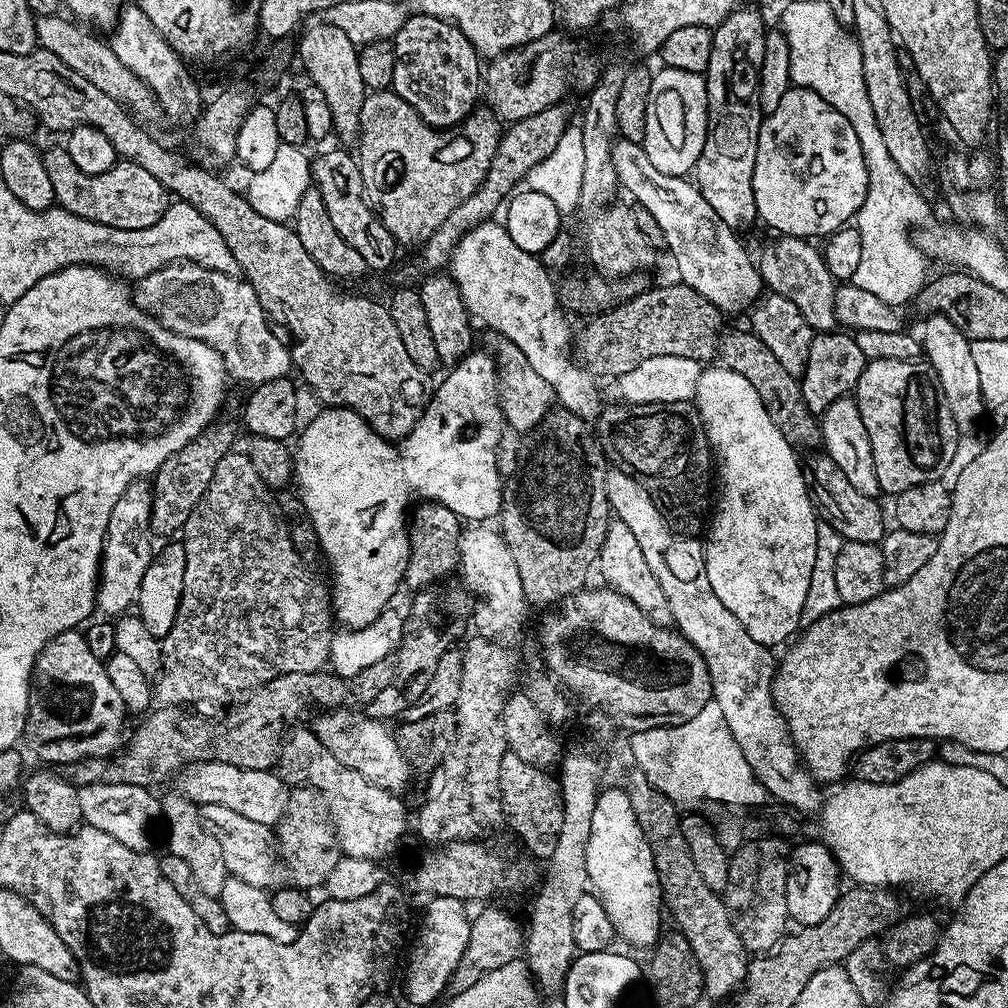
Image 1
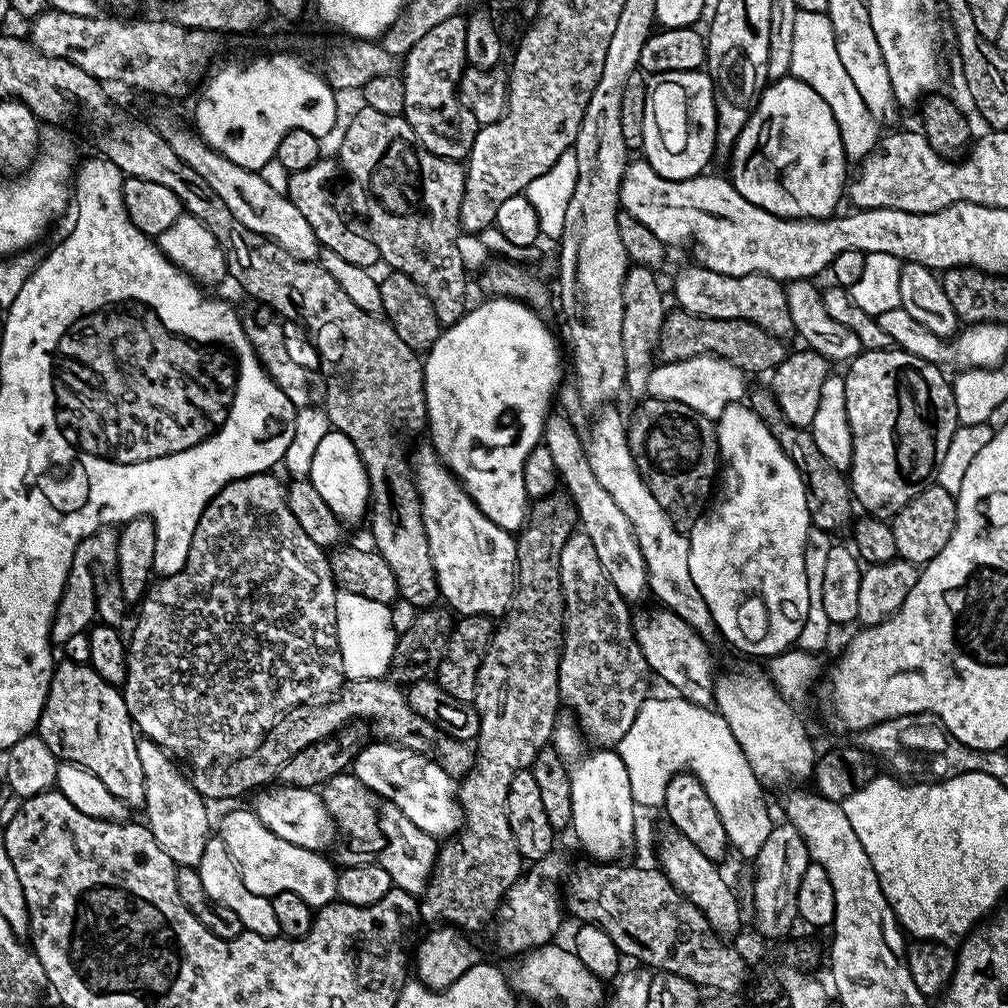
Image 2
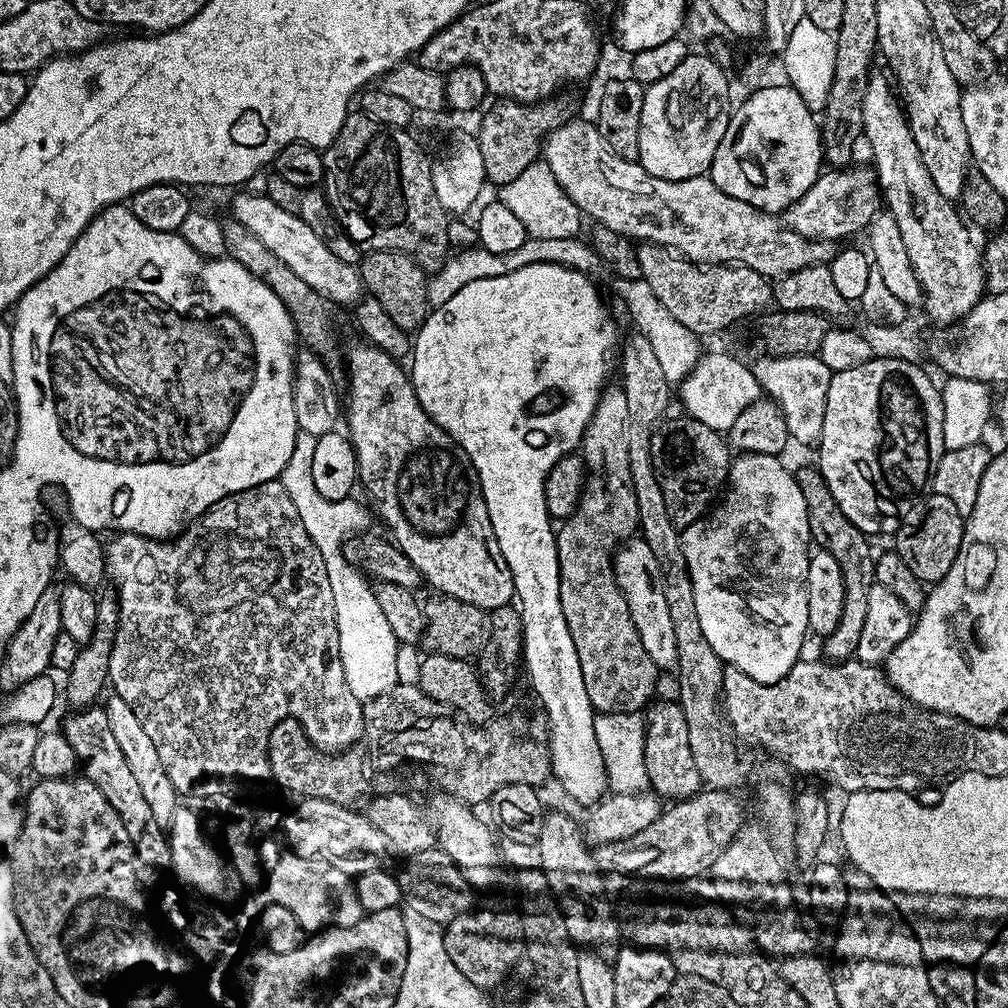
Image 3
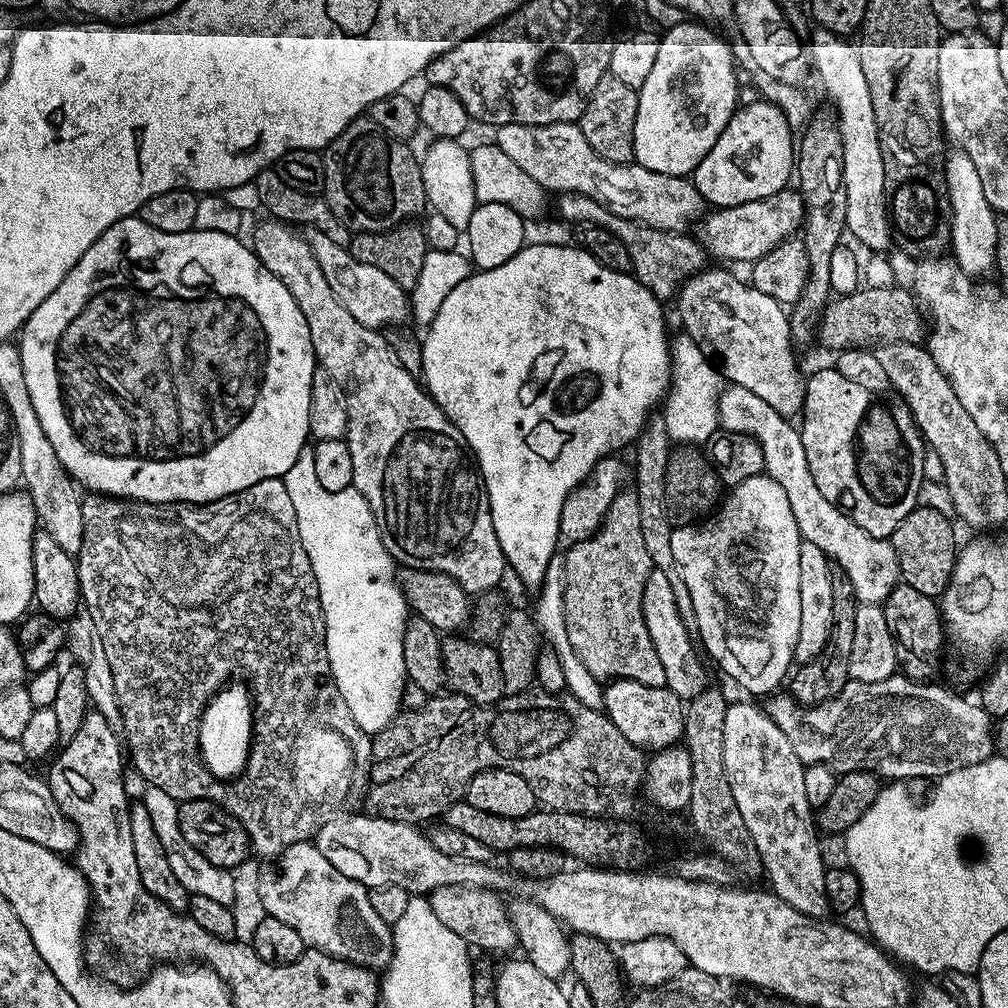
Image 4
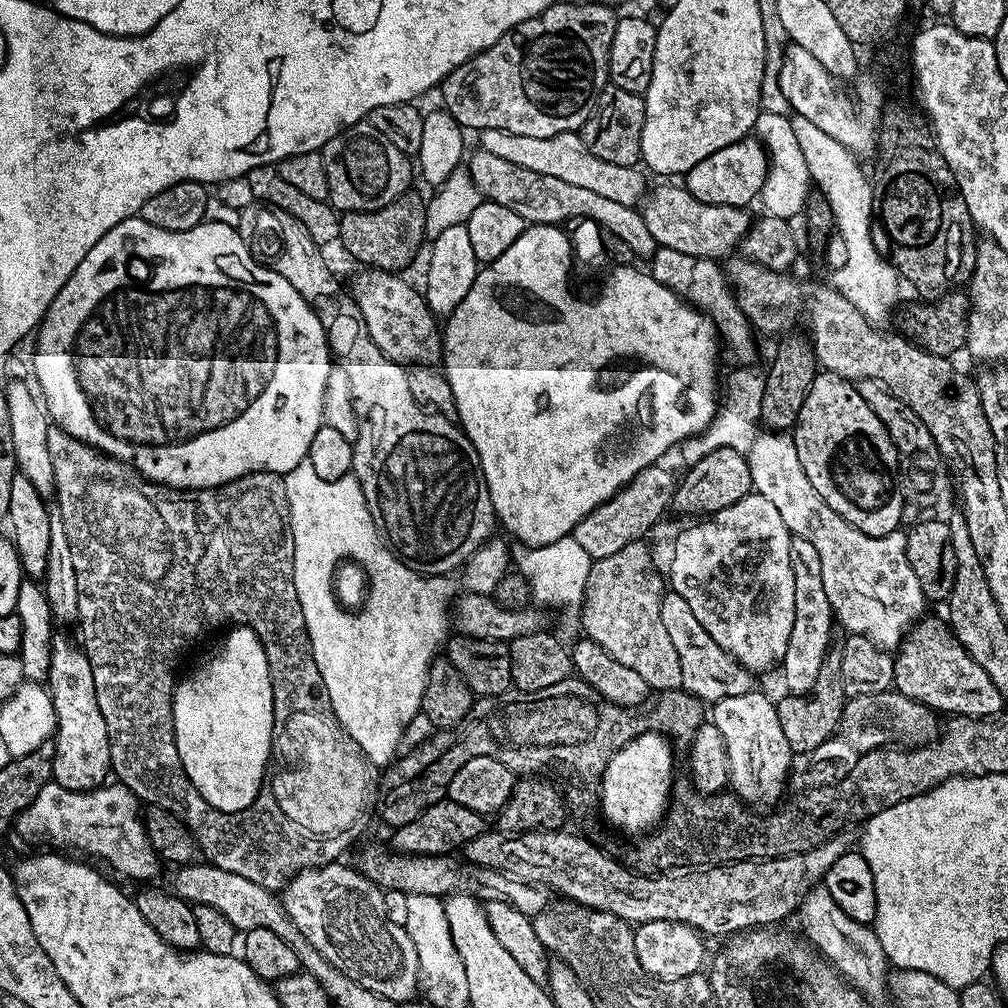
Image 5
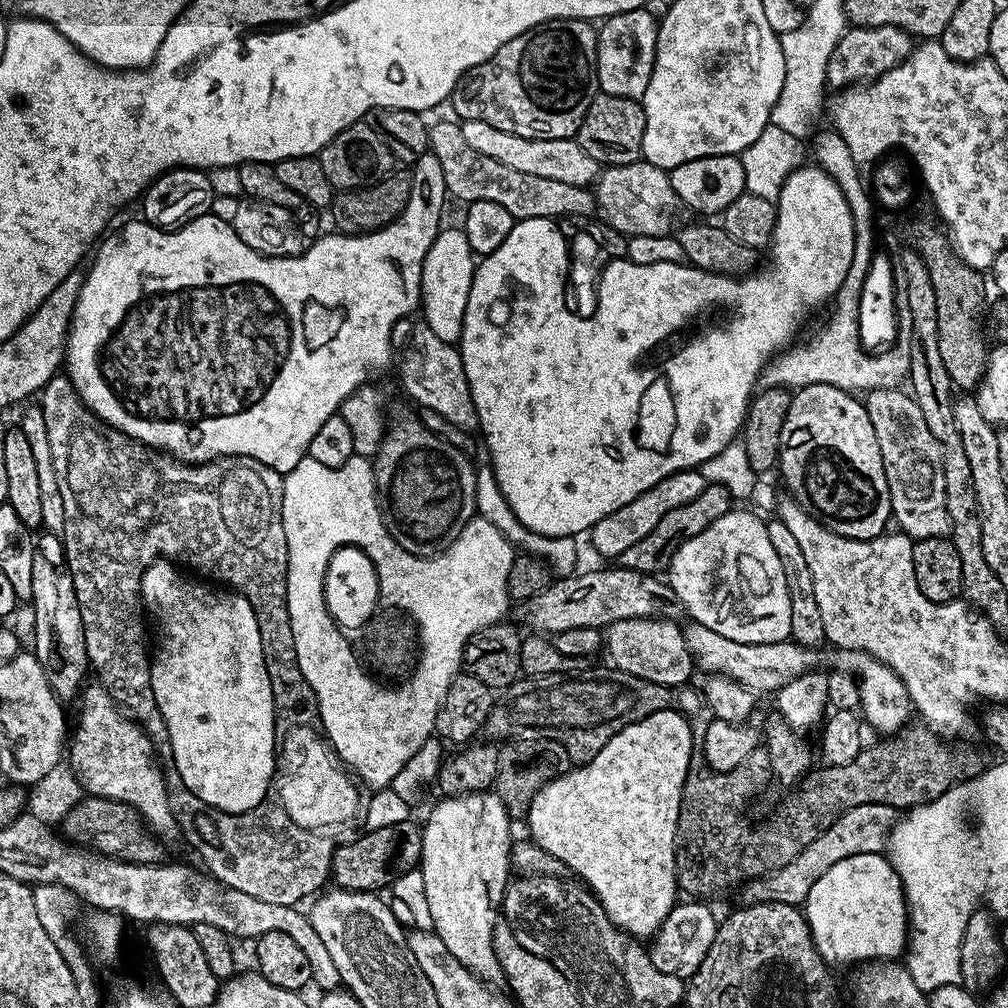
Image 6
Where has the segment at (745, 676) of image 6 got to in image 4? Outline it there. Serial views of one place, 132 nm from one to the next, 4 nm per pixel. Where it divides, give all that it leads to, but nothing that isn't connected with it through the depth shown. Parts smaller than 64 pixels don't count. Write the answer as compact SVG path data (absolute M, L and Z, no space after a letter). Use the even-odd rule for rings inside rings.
M654 570L650 578L646 578L646 586L642 590L642 618L646 618L646 630L650 630L650 640L654 642L658 658L666 670L666 687L681 698L697 696L703 688L709 687L708 672L700 661L701 653L694 643L693 633L678 614L678 605L674 602L674 590L670 590L666 574Z

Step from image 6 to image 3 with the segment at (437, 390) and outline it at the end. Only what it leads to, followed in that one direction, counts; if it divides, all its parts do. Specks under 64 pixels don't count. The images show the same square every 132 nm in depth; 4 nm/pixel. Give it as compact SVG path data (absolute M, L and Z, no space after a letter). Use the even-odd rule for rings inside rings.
M247 190L237 191L236 194L232 200L231 215L239 224L246 226L246 230L250 230L250 234L254 234L254 238L258 238L262 246L266 246L266 250L286 262L286 266L290 266L290 270L294 270L294 274L302 278L302 282L306 282L306 286L310 286L318 295L336 306L352 306L361 299L365 287L360 280L357 265L347 264L342 262L342 258L336 257L330 251L330 246L326 246L326 242L322 242L322 238L318 238L318 234L314 234L314 230L310 230L310 226L306 226L302 218L294 218L294 214L286 214L282 206L274 206L267 194Z

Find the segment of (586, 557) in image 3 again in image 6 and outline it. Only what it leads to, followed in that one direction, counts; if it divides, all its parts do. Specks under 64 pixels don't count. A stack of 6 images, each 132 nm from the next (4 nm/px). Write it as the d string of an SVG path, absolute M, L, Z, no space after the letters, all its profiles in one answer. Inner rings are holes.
M630 618L606 628L606 653L617 669L652 683L687 685L694 673L694 661L684 641L681 625L675 619Z

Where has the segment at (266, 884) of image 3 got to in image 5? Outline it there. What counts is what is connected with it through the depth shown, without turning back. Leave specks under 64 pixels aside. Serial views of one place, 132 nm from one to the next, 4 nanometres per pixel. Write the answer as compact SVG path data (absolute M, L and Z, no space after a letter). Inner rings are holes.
M344 862L322 865L297 873L282 889L282 903L286 914L302 930L306 942L326 958L342 974L346 974L354 982L366 986L366 990L374 990L374 994L382 994L382 998L390 998L394 1002L406 1002L417 995L421 987L418 954L414 950L414 942L408 937L403 926L390 922L386 918L386 902L380 885L372 883L363 872L355 867L347 868Z

